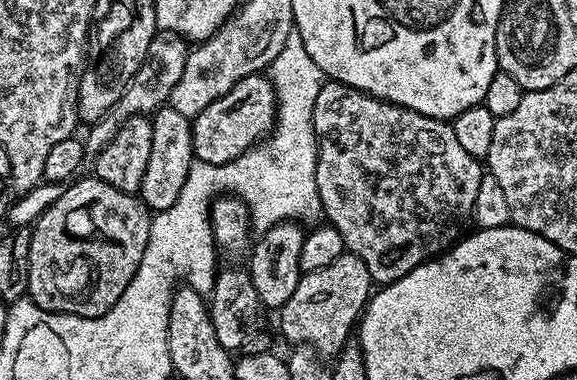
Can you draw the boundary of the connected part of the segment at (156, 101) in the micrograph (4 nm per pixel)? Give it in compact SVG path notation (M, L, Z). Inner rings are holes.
M162 33L154 38L149 45L149 51L143 60L143 64L139 68L139 72L135 72L127 92L123 92L123 96L115 104L115 108L111 108L111 112L107 112L107 116L103 116L98 122L94 122L88 127L89 135L84 135L83 138L86 155L96 156L115 136L115 132L120 128L121 123L128 118L133 118L136 114L152 115L168 103L171 88L175 88L179 76L183 76L183 68L187 64L190 49L190 43L177 37L176 34Z

